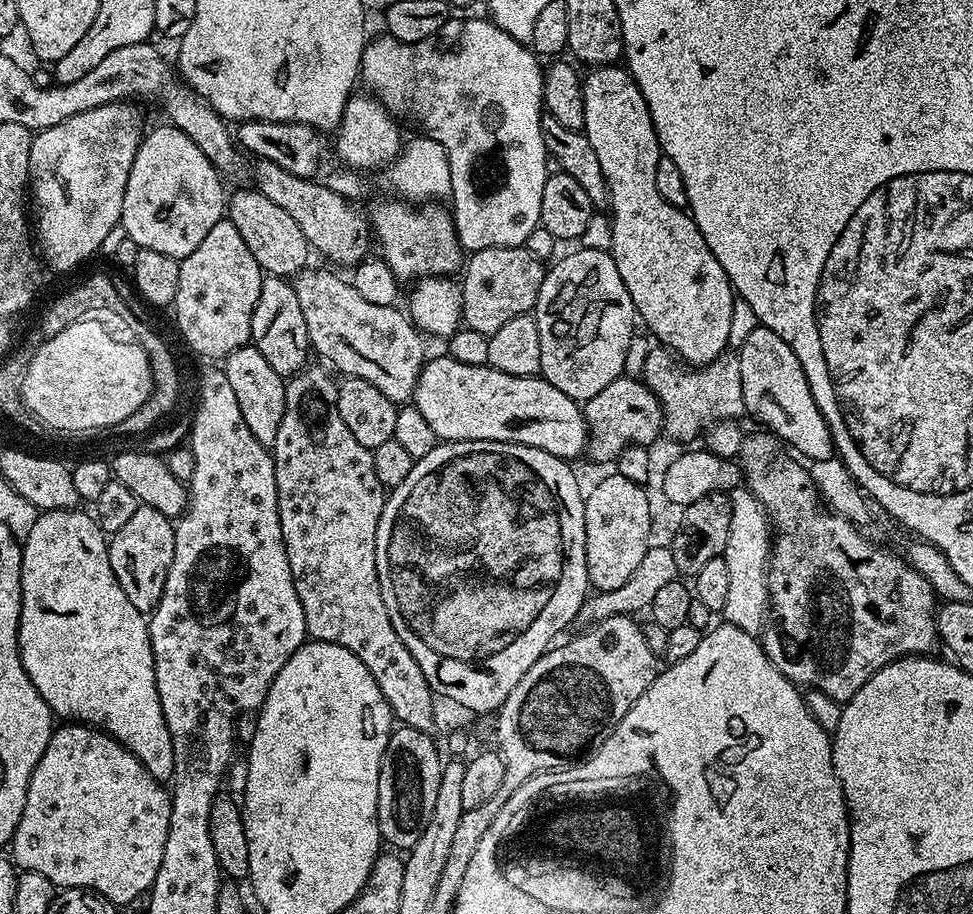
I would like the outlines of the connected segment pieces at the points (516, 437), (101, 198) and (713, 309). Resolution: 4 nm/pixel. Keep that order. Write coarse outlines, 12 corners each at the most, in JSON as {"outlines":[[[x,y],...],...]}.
{"outlines":[[[441,354],[414,407],[437,441],[575,461],[583,407],[549,380]],[[132,102],[35,133],[43,263],[68,272],[121,223]],[[627,67],[583,77],[610,251],[685,364],[728,348],[734,293],[685,209]]]}

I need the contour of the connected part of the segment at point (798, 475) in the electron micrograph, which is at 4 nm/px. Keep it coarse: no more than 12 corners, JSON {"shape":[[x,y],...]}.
{"shape":[[767,430],[764,652],[846,702],[937,647],[938,597]]}

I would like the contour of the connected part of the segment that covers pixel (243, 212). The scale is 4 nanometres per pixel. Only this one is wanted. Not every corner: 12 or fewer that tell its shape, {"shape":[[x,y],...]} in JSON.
{"shape":[[248,186],[227,197],[261,272],[292,278],[309,263],[306,234]]}

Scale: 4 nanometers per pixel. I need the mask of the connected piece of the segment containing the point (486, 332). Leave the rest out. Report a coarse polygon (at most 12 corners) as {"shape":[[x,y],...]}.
{"shape":[[527,247],[471,253],[463,327],[494,335],[536,307],[545,265]]}

